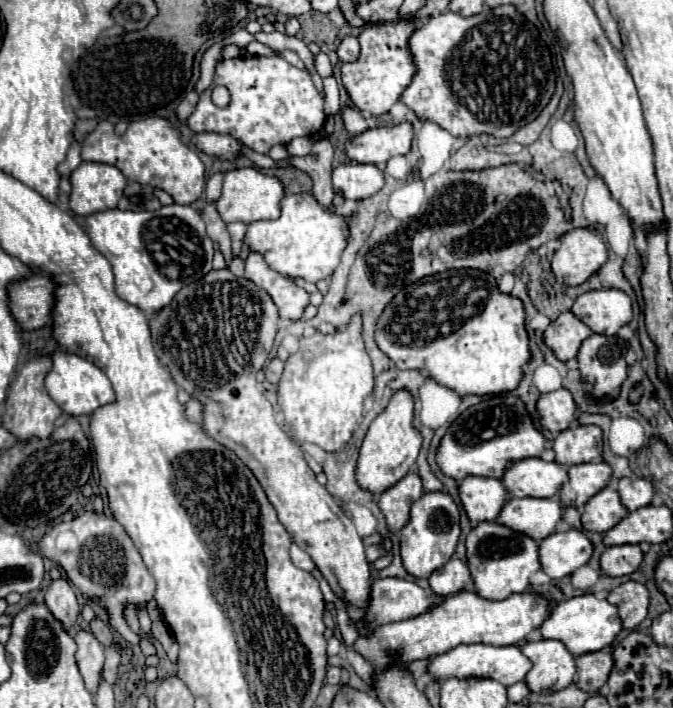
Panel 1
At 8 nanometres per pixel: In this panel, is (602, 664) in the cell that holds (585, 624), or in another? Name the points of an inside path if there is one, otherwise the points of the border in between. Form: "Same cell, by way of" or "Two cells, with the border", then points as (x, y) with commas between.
Two cells, with the border (575, 658), (579, 657), (580, 655), (584, 655), (584, 653), (593, 653), (594, 651), (601, 651), (602, 649), (611, 648)

